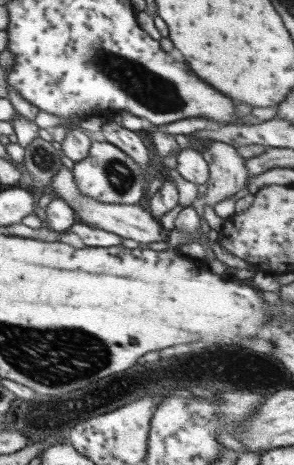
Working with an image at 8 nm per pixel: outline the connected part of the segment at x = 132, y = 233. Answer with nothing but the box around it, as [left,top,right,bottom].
[42,167,167,246]

